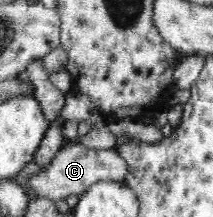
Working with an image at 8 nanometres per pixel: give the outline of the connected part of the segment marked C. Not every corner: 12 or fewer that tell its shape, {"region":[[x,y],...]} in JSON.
{"region":[[68,143],[50,168],[22,181],[58,201],[101,182],[126,183],[131,165],[115,150]]}

